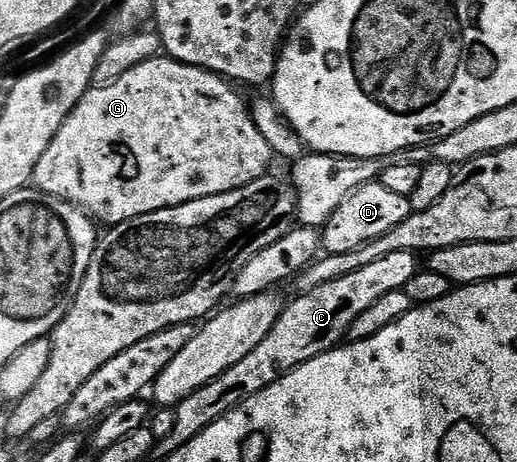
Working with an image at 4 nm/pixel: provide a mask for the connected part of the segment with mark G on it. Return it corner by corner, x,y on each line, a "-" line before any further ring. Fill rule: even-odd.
160,54
154,56
152,60
141,62
141,66
133,66
129,74
121,74
117,82
88,88
87,93
80,98
79,105
61,122
61,130
57,130
53,142
49,142
49,150
41,154
41,162
37,162
35,167
34,187
59,200
68,200
76,208
82,208
92,220
100,225
114,226
150,212
181,206
185,202
193,202
197,198
205,198
213,194
225,194
229,190
237,190
242,184
257,182
257,178
268,175
270,168
267,167
270,166
271,160
273,161
273,153
269,142
265,142
261,130
257,130
253,122
248,101
246,99
243,101
243,96
238,91
242,92
232,81
217,73
192,64
182,64
179,60
172,60
166,54

